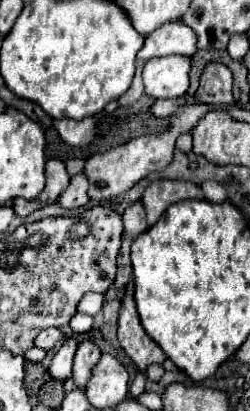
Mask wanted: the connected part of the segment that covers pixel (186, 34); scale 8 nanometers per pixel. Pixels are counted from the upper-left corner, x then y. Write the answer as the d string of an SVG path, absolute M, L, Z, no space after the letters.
M182 22L160 26L160 30L146 36L144 46L137 53L137 60L146 62L156 56L194 56L198 50L198 36Z

